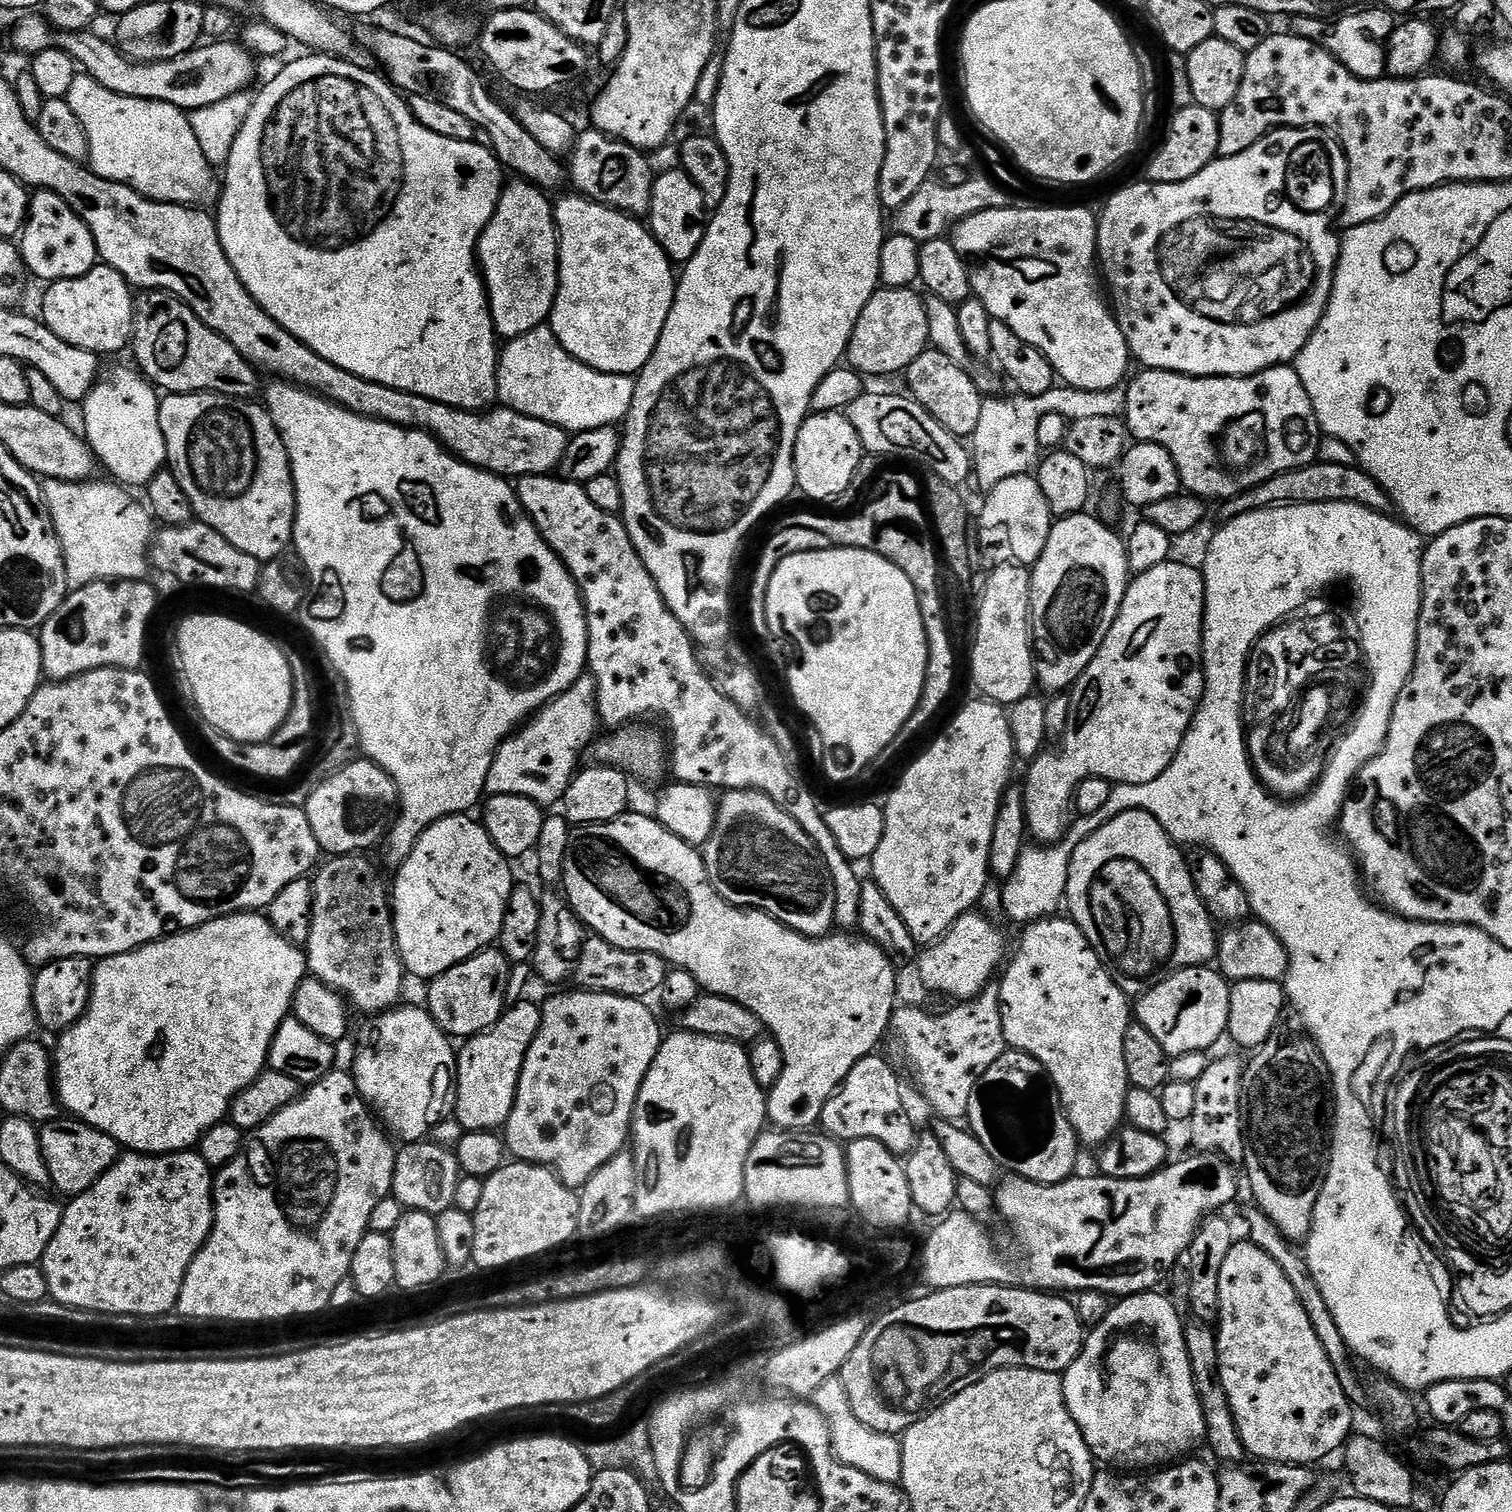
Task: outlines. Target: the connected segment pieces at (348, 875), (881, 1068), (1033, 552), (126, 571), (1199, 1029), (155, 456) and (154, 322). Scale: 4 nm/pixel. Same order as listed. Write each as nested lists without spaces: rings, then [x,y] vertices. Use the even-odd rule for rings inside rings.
[[[349,854],[346,856],[332,856],[329,864],[321,863],[318,871],[312,880],[312,921],[310,922],[310,938],[306,945],[306,968],[311,975],[316,976],[322,982],[326,982],[326,986],[330,986],[335,992],[340,993],[353,1009],[356,1008],[360,1012],[368,1012],[367,1014],[379,1014],[387,1012],[389,1008],[397,1007],[401,1003],[400,991],[404,988],[404,980],[406,981],[406,973],[404,963],[400,960],[400,951],[396,945],[396,931],[392,925],[392,905],[390,903],[390,892],[380,881],[380,876],[376,873],[376,868],[368,860],[363,860],[363,855]]]
[[[880,1054],[863,1056],[855,1064],[844,1083],[826,1102],[820,1115],[819,1127],[840,1142],[874,1138],[874,1142],[882,1142],[882,1146],[897,1154],[911,1152],[918,1139],[918,1131],[916,1132],[907,1110],[904,1109],[900,1080]]]
[[[1024,473],[1003,479],[987,493],[978,518],[978,556],[993,568],[1003,560],[1012,559],[1021,565],[1036,564],[1049,541],[1054,523],[1052,509],[1046,502],[1041,484],[1035,475]]]
[[[97,478],[87,482],[44,480],[44,503],[56,527],[64,551],[69,589],[75,590],[99,580],[143,580],[150,572],[150,545],[154,517],[143,503],[116,482],[103,484]]]
[[[1205,966],[1202,968],[1182,968],[1164,977],[1160,983],[1155,984],[1143,997],[1137,999],[1134,1004],[1134,1016],[1139,1023],[1146,1026],[1146,1030],[1150,1030],[1150,1034],[1154,1034],[1154,1038],[1158,1038],[1158,1046],[1162,1046],[1162,1050],[1166,1050],[1169,1058],[1176,1056],[1188,1056],[1191,1052],[1204,1052],[1207,1048],[1212,1048],[1220,1039],[1225,1039],[1228,1031],[1228,1019],[1230,1018],[1230,994],[1232,993],[1229,981],[1215,967]]]
[[[112,368],[109,372],[107,369],[97,379],[82,401],[82,432],[97,461],[112,475],[109,477],[113,481],[124,486],[146,486],[167,465],[168,451],[160,425],[161,397],[157,389],[132,368]]]
[[[145,291],[144,296],[135,301],[132,318],[132,339],[130,352],[136,355],[135,363],[139,371],[157,389],[168,394],[178,392],[217,392],[223,396],[232,396],[235,400],[247,400],[261,391],[260,382],[256,378],[257,369],[245,360],[242,354],[234,350],[234,346],[226,338],[222,338],[210,326],[206,326],[178,297],[168,292]]]

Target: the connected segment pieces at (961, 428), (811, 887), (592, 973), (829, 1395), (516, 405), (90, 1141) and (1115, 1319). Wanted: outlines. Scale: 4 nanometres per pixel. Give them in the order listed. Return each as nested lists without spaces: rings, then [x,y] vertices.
[[[926,350],[922,354],[918,354],[918,358],[914,358],[914,362],[906,370],[909,388],[907,391],[912,399],[917,400],[942,427],[950,430],[950,434],[961,438],[971,438],[976,435],[978,418],[982,418],[982,406],[985,401],[985,397],[975,382],[973,373],[968,373],[968,370],[965,365],[950,362],[950,358],[946,358],[946,354],[935,350]]]
[[[728,790],[719,797],[716,809],[716,824],[712,827],[710,838],[702,846],[702,855],[714,890],[727,904],[732,904],[736,908],[750,908],[765,912],[768,916],[772,916],[778,922],[785,924],[786,927],[793,928],[801,936],[819,938],[827,936],[833,931],[836,922],[834,918],[834,886],[832,885],[832,876],[828,872],[826,862],[822,858],[818,846],[814,846],[814,842],[810,842],[810,834],[806,834],[806,830],[802,830],[802,826],[798,826],[798,822],[794,822],[794,818],[790,818],[790,814],[786,814],[786,810],[778,807],[764,792]]]
[[[589,935],[584,941],[584,946],[580,950],[580,960],[576,964],[574,980],[577,980],[579,987],[584,990],[594,992],[613,992],[619,996],[635,996],[637,998],[648,998],[648,995],[659,993],[664,984],[665,978],[670,971],[668,961],[662,959],[653,952],[631,952],[614,947],[610,942],[606,942],[600,936]]]
[[[839,1375],[831,1376],[829,1380],[822,1382],[822,1386],[818,1386],[818,1390],[810,1397],[810,1400],[828,1421],[828,1428],[832,1431],[831,1443],[834,1445],[834,1452],[840,1463],[849,1464],[851,1468],[862,1470],[887,1484],[901,1483],[901,1441],[893,1433],[870,1430],[870,1426],[858,1422],[848,1401],[846,1386]]]
[[[551,327],[534,328],[505,344],[496,365],[496,394],[503,407],[550,422],[569,434],[616,426],[627,416],[635,379],[599,372],[578,362],[561,346]]]
[[[75,1118],[49,1120],[40,1128],[42,1158],[46,1158],[46,1170],[50,1170],[51,1187],[65,1192],[65,1197],[80,1195],[104,1173],[121,1155],[122,1149],[114,1138]]]
[[[1159,1291],[1139,1292],[1136,1296],[1123,1297],[1119,1302],[1113,1303],[1108,1309],[1106,1318],[1101,1324],[1095,1325],[1087,1333],[1084,1341],[1084,1348],[1077,1356],[1077,1360],[1063,1373],[1064,1377],[1064,1397],[1066,1406],[1082,1434],[1082,1438],[1088,1443],[1093,1457],[1101,1465],[1111,1466],[1116,1470],[1156,1470],[1161,1466],[1171,1465],[1181,1458],[1187,1457],[1188,1452],[1196,1443],[1203,1441],[1206,1436],[1206,1422],[1204,1421],[1204,1411],[1198,1398],[1196,1383],[1190,1370],[1190,1358],[1186,1354],[1186,1338],[1184,1337],[1185,1321],[1180,1320],[1180,1312],[1164,1296],[1159,1296]]]

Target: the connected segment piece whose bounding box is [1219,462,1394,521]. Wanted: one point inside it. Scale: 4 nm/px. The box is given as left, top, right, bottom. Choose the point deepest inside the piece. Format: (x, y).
(1316, 482)

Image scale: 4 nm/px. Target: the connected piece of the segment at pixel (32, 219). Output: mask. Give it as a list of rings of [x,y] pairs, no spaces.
[[[37,191],[28,205],[28,222],[18,240],[25,269],[43,282],[73,280],[97,267],[98,257],[94,234],[74,214],[72,207],[53,192]]]

